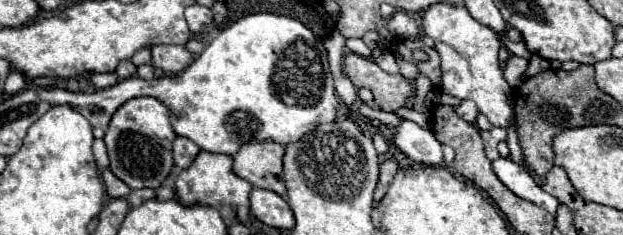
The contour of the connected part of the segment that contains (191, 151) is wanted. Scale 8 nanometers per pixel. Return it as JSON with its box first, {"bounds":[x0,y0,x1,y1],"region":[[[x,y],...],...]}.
{"bounds":[172,137,200,171],"region":[[[176,137],[176,139],[174,139],[174,149],[172,149],[172,153],[174,153],[176,169],[182,171],[182,169],[186,169],[186,167],[194,161],[194,157],[200,153],[200,147],[198,147],[194,141],[186,139],[186,137]]]}

